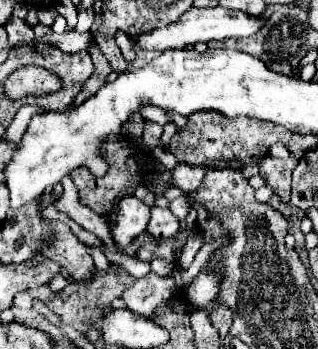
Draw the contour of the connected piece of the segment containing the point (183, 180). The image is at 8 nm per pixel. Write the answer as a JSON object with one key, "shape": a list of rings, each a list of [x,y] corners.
{"shape":[[[177,164],[169,174],[171,174],[171,182],[173,186],[181,188],[185,194],[193,192],[195,188],[199,188],[203,176],[205,176],[205,168],[199,166],[187,166],[187,164]]]}

